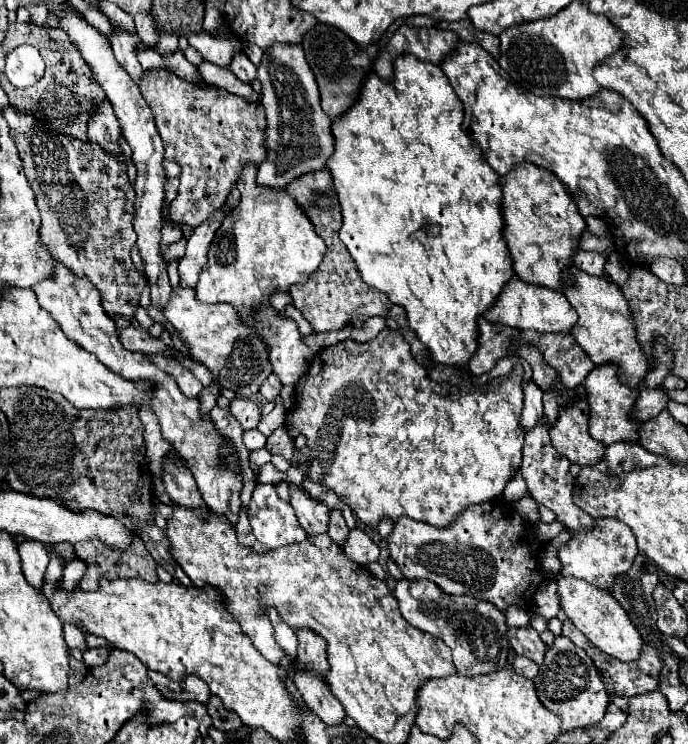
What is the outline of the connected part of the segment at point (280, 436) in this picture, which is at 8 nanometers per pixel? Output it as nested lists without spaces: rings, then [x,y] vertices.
[[[279,427],[279,429],[273,431],[273,435],[267,439],[267,447],[273,455],[279,453],[291,463],[291,457],[293,457],[293,451],[295,451],[295,441],[293,441],[293,437],[289,437],[285,427]]]

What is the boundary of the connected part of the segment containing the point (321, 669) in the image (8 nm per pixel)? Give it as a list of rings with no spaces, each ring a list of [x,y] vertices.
[[[297,629],[295,631],[297,637],[299,637],[299,657],[297,657],[297,665],[295,665],[295,675],[293,675],[293,681],[295,681],[295,687],[297,691],[301,693],[303,701],[313,709],[317,711],[317,715],[327,723],[327,725],[339,725],[343,723],[343,717],[345,717],[345,711],[343,711],[343,705],[339,703],[339,699],[331,693],[331,687],[327,685],[327,681],[323,679],[325,671],[329,669],[329,663],[327,663],[327,643],[323,637],[319,637],[317,633],[313,633],[313,629]]]

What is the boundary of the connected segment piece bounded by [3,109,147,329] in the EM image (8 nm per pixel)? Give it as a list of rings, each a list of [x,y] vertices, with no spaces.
[[[15,109],[3,111],[11,139],[19,149],[19,157],[23,161],[25,175],[29,185],[35,191],[37,207],[41,213],[41,245],[51,253],[55,261],[65,263],[77,277],[87,277],[101,293],[101,305],[105,313],[115,321],[117,329],[125,329],[129,319],[133,319],[135,303],[139,303],[139,295],[147,285],[147,279],[131,261],[131,247],[135,245],[133,231],[133,201],[135,193],[127,179],[127,167],[119,163],[115,157],[107,155],[99,145],[81,143],[75,137],[59,135],[53,129],[41,125],[35,117],[21,115]]]

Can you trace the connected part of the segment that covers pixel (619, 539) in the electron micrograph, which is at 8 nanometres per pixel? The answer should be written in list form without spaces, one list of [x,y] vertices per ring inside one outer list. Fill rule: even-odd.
[[[597,519],[597,525],[593,531],[583,533],[583,535],[573,535],[569,543],[559,549],[561,573],[585,579],[591,585],[597,585],[609,591],[609,585],[613,585],[613,577],[617,573],[629,571],[637,553],[639,553],[637,543],[633,541],[633,533],[627,525],[621,525],[621,521]]]

